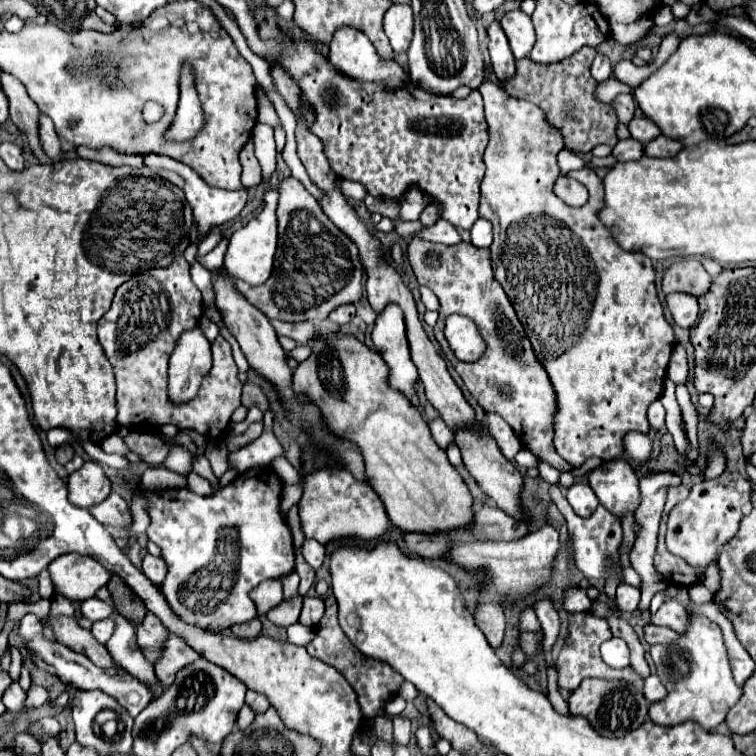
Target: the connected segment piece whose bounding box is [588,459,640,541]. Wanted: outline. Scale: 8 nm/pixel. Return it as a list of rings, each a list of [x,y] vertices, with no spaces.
[[[626,459],[604,461],[588,475],[588,481],[600,503],[622,521],[624,537],[632,541],[636,537],[632,525],[636,523],[634,513],[640,505],[640,489],[630,463]]]

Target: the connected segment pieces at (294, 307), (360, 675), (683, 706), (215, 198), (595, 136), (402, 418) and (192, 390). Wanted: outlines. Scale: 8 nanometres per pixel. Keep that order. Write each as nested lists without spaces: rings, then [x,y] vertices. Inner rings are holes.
[[[286,177],[278,185],[278,249],[274,255],[274,271],[264,285],[250,287],[234,279],[238,293],[260,309],[268,319],[288,323],[322,321],[342,303],[356,303],[362,297],[362,265],[356,245],[324,215],[314,195],[294,177]]]
[[[332,591],[326,595],[324,599],[324,605],[326,605],[326,611],[324,611],[324,617],[320,619],[318,625],[314,625],[314,639],[306,645],[308,653],[332,667],[336,667],[352,685],[352,689],[358,693],[358,703],[362,707],[362,713],[366,719],[374,719],[380,711],[380,707],[384,703],[388,703],[392,697],[398,695],[398,689],[400,685],[404,683],[404,677],[400,677],[400,673],[388,669],[388,665],[382,665],[382,661],[372,661],[370,657],[362,655],[350,641],[348,637],[344,635],[344,631],[340,629],[338,625],[338,605],[336,605],[336,599],[332,595]],[[374,667],[376,667],[376,677],[374,677]]]
[[[694,617],[686,633],[674,645],[652,645],[650,649],[658,677],[668,695],[650,705],[650,719],[658,725],[678,725],[682,721],[700,723],[702,729],[714,731],[726,717],[728,709],[740,699],[742,689],[734,683],[728,665],[720,627],[706,617]]]
[[[144,155],[144,165],[152,167],[152,169],[172,169],[178,175],[182,175],[186,179],[186,187],[184,187],[184,195],[192,207],[192,215],[194,215],[194,223],[196,223],[196,233],[198,237],[206,237],[214,227],[224,225],[226,221],[234,221],[242,207],[246,205],[246,189],[242,191],[224,191],[224,189],[212,189],[208,185],[204,185],[204,181],[200,181],[200,177],[196,177],[196,173],[192,173],[192,169],[176,159],[164,157],[164,155]]]
[[[584,47],[572,57],[566,57],[564,61],[552,65],[542,65],[526,57],[516,61],[516,77],[504,83],[506,89],[524,89],[524,99],[536,103],[544,111],[546,121],[560,131],[564,147],[572,153],[590,153],[592,147],[598,143],[606,143],[612,147],[618,141],[618,119],[614,115],[614,109],[608,103],[602,103],[594,97],[598,81],[590,75],[592,59],[594,47]]]
[[[332,331],[326,335],[316,333],[310,343],[310,357],[302,361],[294,371],[294,389],[304,391],[310,401],[320,407],[332,433],[354,441],[362,449],[370,487],[374,487],[374,491],[384,501],[390,521],[404,531],[436,531],[468,525],[472,521],[472,495],[468,487],[464,485],[460,473],[450,465],[446,451],[436,445],[422,415],[402,393],[396,393],[386,385],[384,377],[388,375],[388,367],[384,365],[380,353],[368,349],[352,333],[340,331]]]
[[[200,327],[182,333],[170,357],[168,371],[168,397],[170,403],[180,405],[198,395],[204,375],[212,369],[212,349]]]

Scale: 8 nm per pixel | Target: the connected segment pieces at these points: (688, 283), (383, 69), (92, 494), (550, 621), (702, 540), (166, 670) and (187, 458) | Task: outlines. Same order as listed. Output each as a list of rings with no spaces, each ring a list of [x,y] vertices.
[[[684,259],[674,263],[662,281],[662,291],[664,295],[670,295],[674,291],[688,293],[692,297],[700,297],[710,289],[712,277],[706,273],[702,263],[698,259]]]
[[[340,27],[330,43],[330,53],[328,53],[328,61],[334,65],[334,69],[358,83],[382,83],[386,91],[396,91],[400,87],[406,85],[406,71],[396,63],[396,61],[384,61],[380,59],[380,55],[376,53],[374,45],[368,41],[368,37],[364,37],[364,33],[360,33],[358,29],[352,27]]]
[[[86,461],[82,469],[68,477],[68,499],[76,507],[92,507],[110,495],[110,481],[96,461]]]
[[[549,597],[538,599],[534,605],[534,611],[538,617],[538,620],[540,621],[541,628],[544,631],[542,648],[545,659],[550,667],[555,667],[552,655],[552,647],[560,630],[559,613]]]
[[[722,473],[710,481],[696,481],[688,499],[678,503],[668,517],[666,547],[672,555],[682,557],[690,567],[706,571],[708,565],[718,557],[718,549],[728,543],[744,517],[742,507],[752,497],[752,485],[740,473]]]
[[[172,635],[172,637],[168,637],[168,641],[164,645],[162,659],[156,663],[156,677],[158,677],[158,681],[162,681],[168,687],[168,685],[172,685],[172,681],[176,679],[176,673],[180,669],[184,669],[186,665],[190,665],[198,659],[202,659],[200,653],[196,653],[182,637]]]
[[[172,447],[172,451],[170,451],[168,459],[164,461],[164,465],[166,465],[168,469],[172,469],[172,471],[178,471],[178,473],[182,473],[182,475],[188,475],[188,473],[192,471],[190,461],[192,461],[192,455],[190,455],[186,449],[182,449],[182,447]]]

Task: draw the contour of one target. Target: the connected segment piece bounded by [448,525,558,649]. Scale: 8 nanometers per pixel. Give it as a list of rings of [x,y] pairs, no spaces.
[[[544,525],[520,541],[512,541],[512,543],[494,543],[494,541],[460,543],[448,551],[448,557],[454,559],[456,563],[464,565],[466,569],[470,569],[470,571],[486,569],[492,575],[490,585],[484,589],[484,595],[480,597],[480,605],[478,605],[474,619],[494,649],[500,647],[502,637],[504,637],[504,623],[492,619],[498,613],[502,613],[500,597],[508,595],[508,597],[516,599],[520,595],[532,593],[536,587],[544,585],[544,583],[548,583],[552,577],[552,567],[554,567],[556,555],[558,555],[558,531],[552,525]]]

